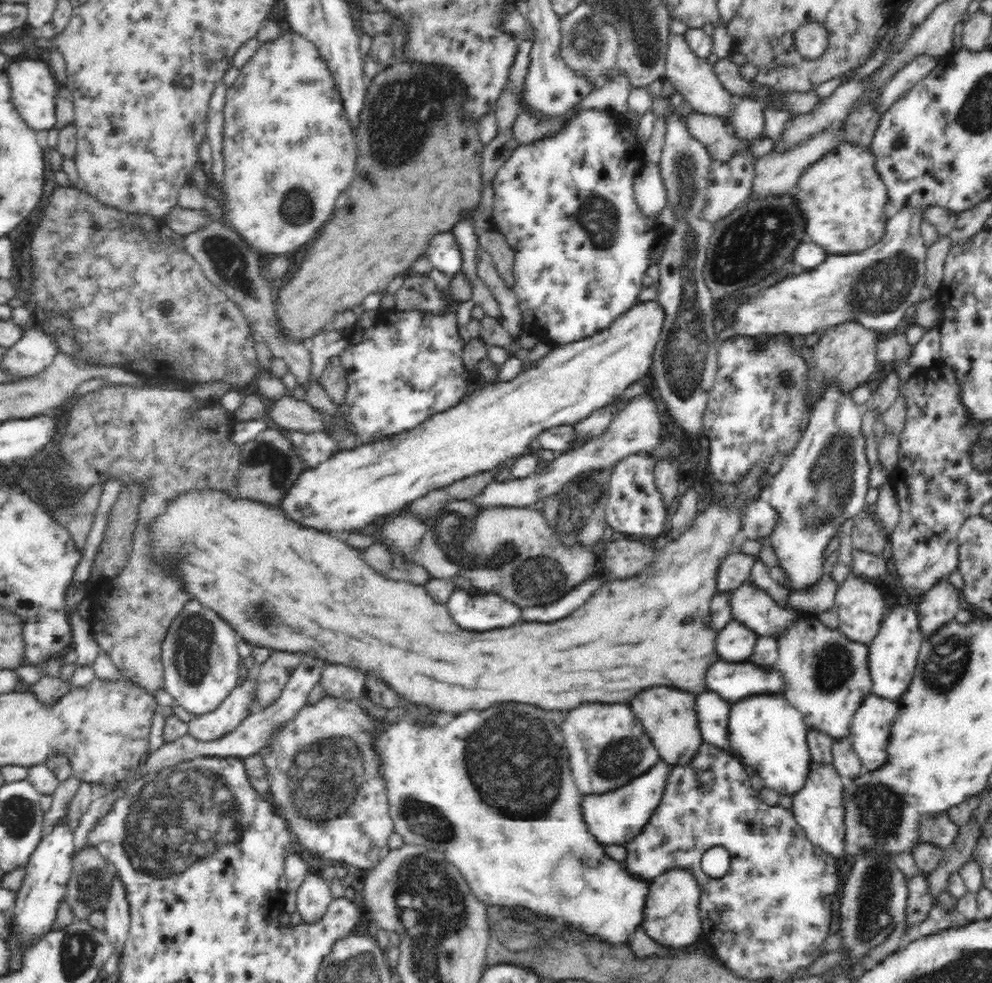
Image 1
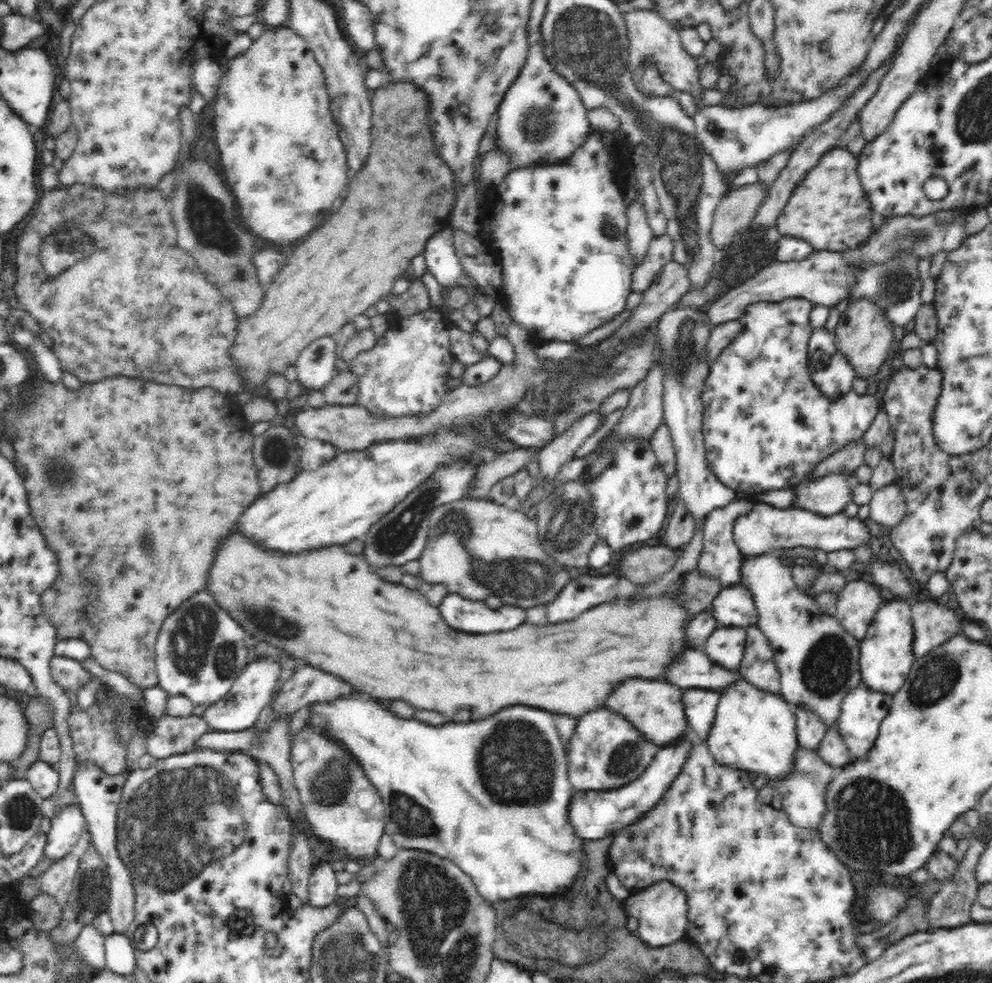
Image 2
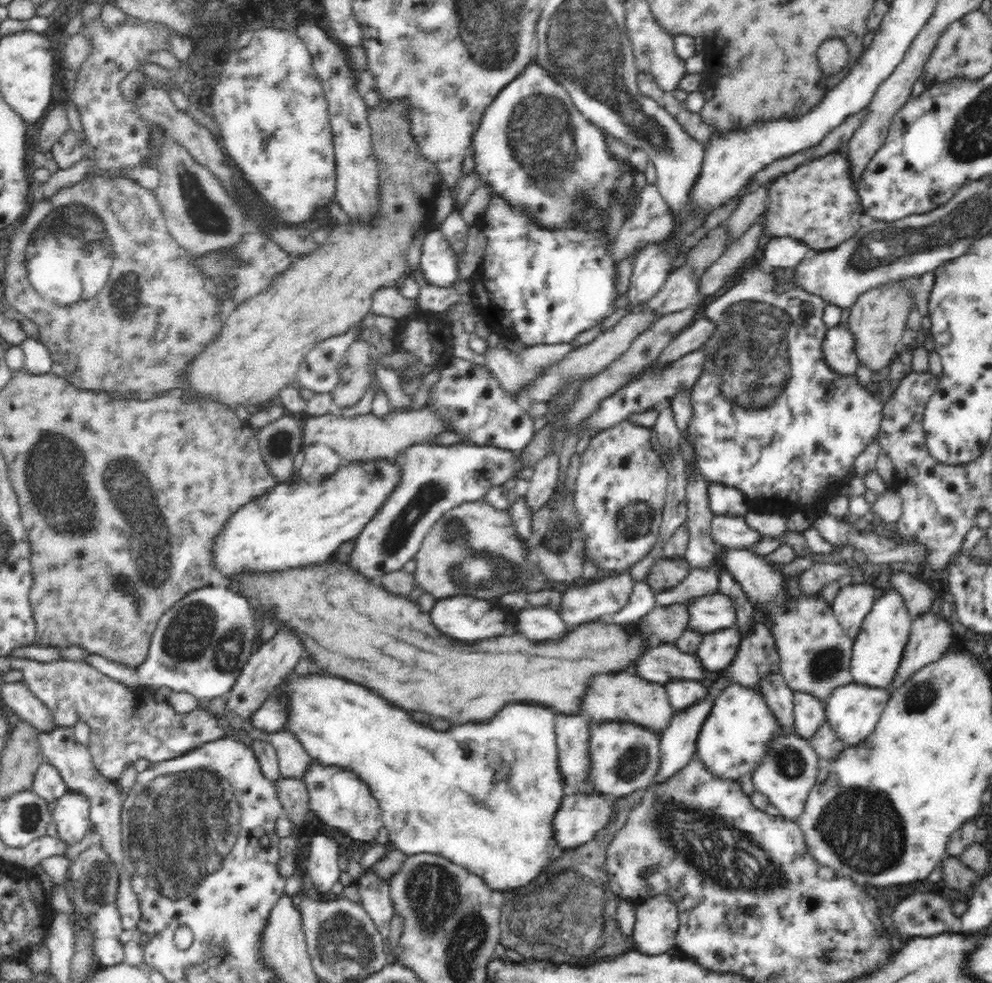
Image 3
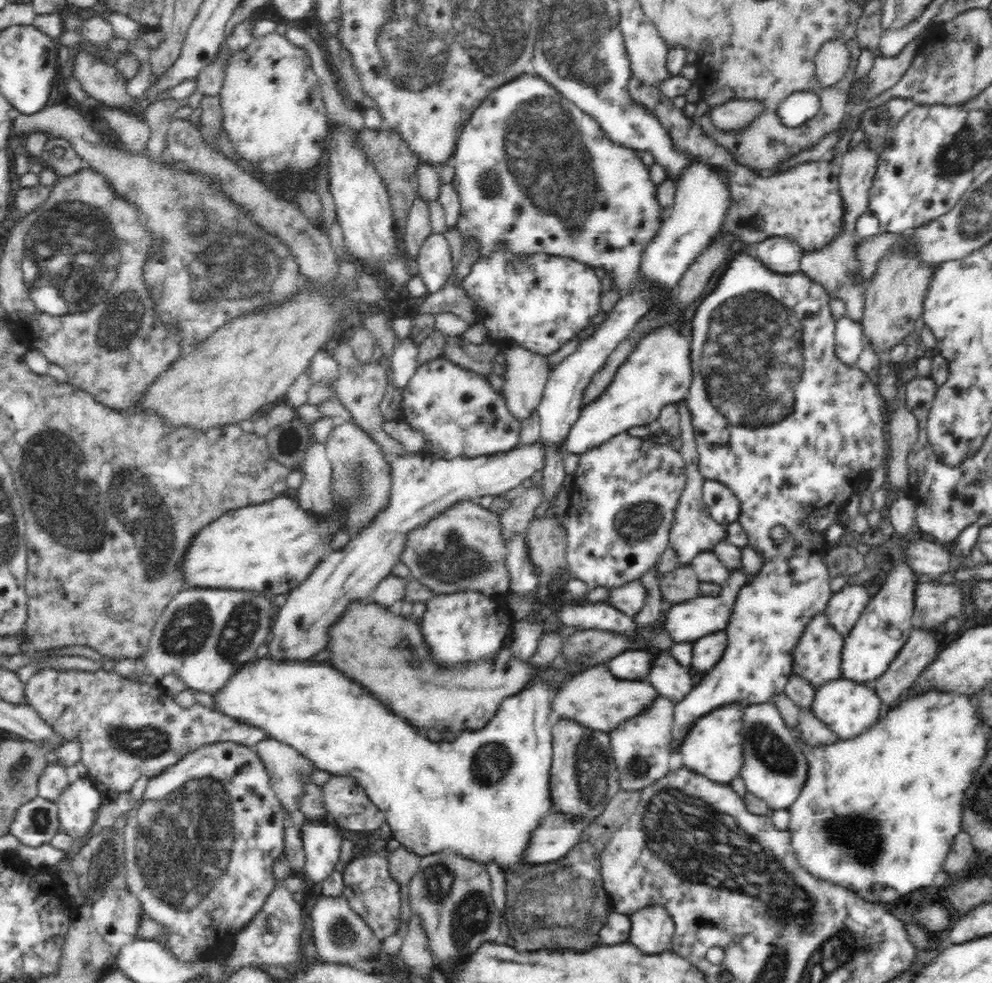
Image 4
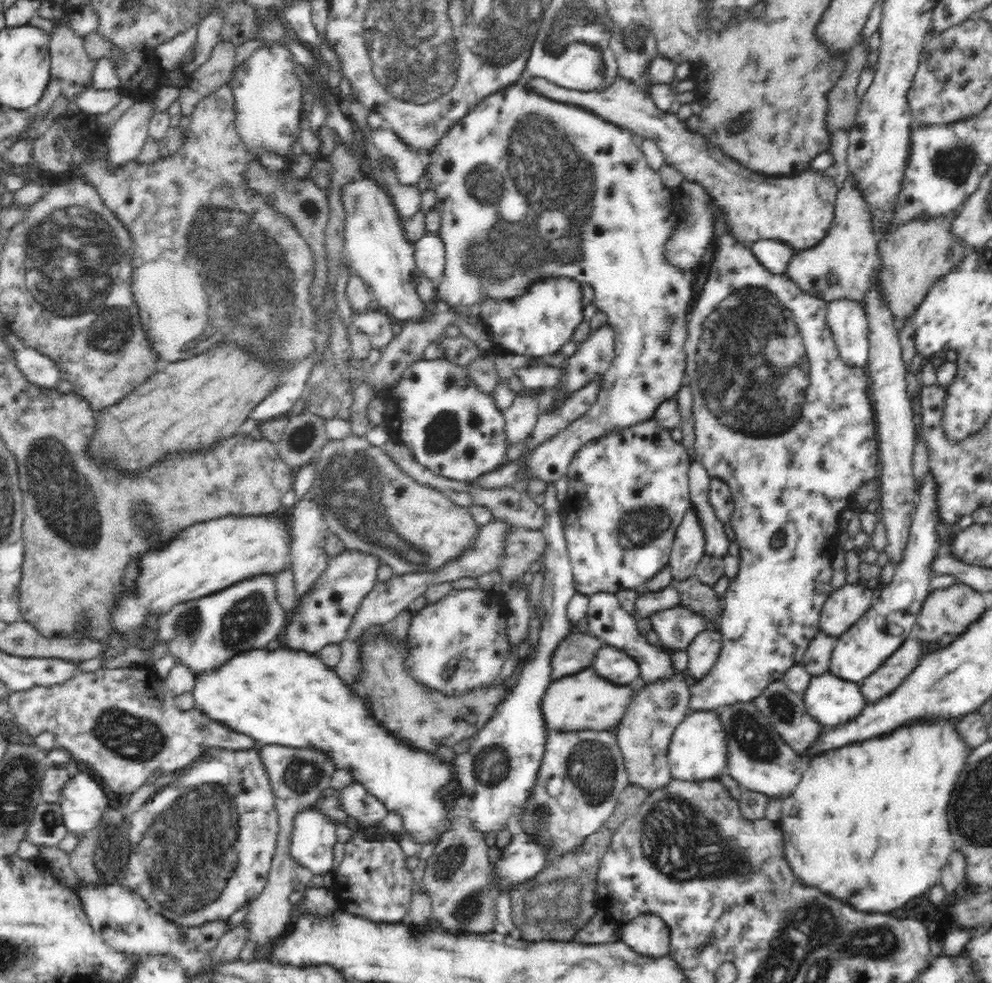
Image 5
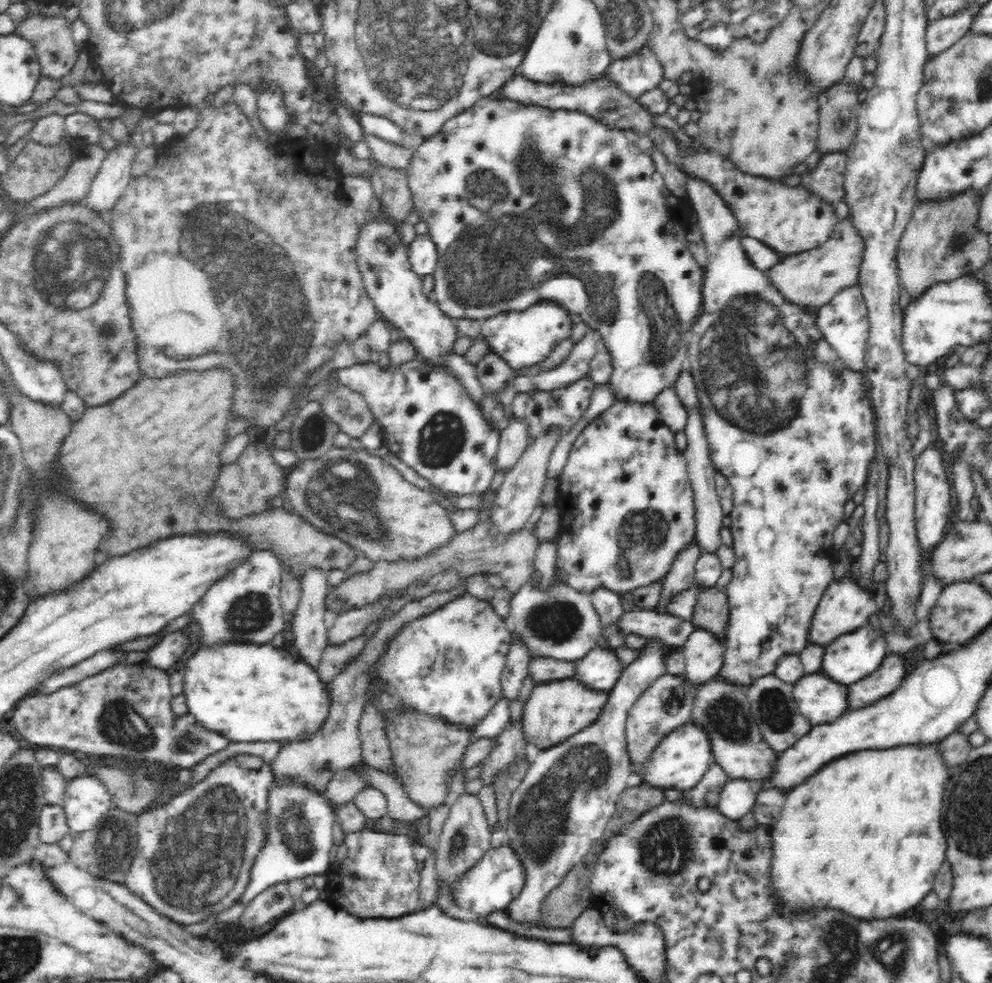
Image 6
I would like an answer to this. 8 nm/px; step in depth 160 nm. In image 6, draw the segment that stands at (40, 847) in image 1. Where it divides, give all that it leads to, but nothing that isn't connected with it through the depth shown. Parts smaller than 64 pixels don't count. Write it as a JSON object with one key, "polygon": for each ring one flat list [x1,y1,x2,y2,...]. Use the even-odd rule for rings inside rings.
{"polygon":[[79,774,67,784,63,808,68,826,77,834,100,828,104,814,114,805,111,794,100,780]]}

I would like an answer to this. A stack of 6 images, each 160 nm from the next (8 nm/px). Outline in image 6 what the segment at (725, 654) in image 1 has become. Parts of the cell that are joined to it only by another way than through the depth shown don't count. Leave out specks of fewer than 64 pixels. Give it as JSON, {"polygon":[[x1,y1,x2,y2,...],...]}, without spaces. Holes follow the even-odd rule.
{"polygon":[[695,628,679,649,685,661,682,676,696,686,713,679,724,668,724,642,711,631]]}

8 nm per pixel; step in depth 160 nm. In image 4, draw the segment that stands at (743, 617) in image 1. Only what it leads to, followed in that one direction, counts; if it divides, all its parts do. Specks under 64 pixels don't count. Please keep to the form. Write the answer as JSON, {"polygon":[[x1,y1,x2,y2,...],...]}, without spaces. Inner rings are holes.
{"polygon":[[730,569,728,581,729,582,724,586,720,597,713,598,701,596,699,598,684,601,683,603,678,603,670,607,670,610,666,612,666,619,663,620,662,627,674,643,693,643,695,640,698,640,707,634,725,630,725,627,728,626,732,605,734,602,736,602,736,596,738,595,738,592,741,590,742,586,748,582,747,574,741,569]]}

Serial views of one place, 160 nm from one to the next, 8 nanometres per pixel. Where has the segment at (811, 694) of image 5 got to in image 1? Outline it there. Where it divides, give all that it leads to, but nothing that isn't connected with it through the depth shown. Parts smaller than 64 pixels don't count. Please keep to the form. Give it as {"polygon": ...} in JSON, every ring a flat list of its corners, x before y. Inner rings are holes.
{"polygon":[[874,693,860,699,849,722,847,737,863,770,871,771,884,764,889,726,897,710,893,700]]}

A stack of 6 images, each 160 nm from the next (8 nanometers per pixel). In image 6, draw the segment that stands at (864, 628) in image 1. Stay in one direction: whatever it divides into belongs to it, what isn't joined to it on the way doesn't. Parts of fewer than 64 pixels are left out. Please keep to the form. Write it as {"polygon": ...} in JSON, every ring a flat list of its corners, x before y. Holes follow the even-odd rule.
{"polygon":[[852,577,834,578,824,592,822,599,814,609,807,632,807,642,810,645,828,646,835,638,868,625,868,617,878,613,873,596,868,595,856,585]]}

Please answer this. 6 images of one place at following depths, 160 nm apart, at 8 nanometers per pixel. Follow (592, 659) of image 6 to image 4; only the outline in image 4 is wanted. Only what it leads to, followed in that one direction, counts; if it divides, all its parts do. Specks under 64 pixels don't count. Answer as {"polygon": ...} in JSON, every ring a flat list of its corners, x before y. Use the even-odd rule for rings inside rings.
{"polygon":[[626,649,605,664,612,676,620,680,646,680,649,655,641,649]]}

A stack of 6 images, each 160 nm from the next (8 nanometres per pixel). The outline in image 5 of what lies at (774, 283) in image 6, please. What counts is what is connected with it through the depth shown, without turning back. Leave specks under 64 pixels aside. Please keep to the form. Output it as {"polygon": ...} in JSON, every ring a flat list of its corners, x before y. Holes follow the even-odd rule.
{"polygon":[[845,172,839,184,842,188,837,192,835,217,832,226,828,229,828,234,816,246,794,252,783,273,802,292,824,300,826,303,839,298,850,298,863,304,864,294,866,294,871,281,873,268,879,262,877,255,878,240,875,238,865,202,860,195,860,191,856,190,856,186,853,185,852,178,848,178]]}

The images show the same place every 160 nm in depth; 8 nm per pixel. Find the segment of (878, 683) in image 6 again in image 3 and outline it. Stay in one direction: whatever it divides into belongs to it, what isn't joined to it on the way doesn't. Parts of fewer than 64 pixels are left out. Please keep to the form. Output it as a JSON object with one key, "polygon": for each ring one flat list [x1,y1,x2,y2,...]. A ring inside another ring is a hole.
{"polygon":[[928,612,913,619,909,641,904,647,898,670,886,688,890,695,902,688,916,672,940,661,947,654,946,648,952,642,950,628,940,614]]}

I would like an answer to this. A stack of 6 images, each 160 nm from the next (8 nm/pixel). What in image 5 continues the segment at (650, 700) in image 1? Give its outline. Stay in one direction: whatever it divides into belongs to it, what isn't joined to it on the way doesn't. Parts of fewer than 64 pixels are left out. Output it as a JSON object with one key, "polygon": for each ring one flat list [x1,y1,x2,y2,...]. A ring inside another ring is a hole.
{"polygon":[[589,667,578,674,553,680,544,691,540,712,548,733,569,733,580,730,616,730,625,710,632,702,634,689,616,685,600,678]]}

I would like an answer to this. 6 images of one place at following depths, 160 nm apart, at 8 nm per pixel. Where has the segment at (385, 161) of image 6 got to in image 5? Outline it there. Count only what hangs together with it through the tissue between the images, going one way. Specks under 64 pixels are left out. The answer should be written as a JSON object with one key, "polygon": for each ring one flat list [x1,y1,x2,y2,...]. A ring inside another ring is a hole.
{"polygon":[[390,128,372,130,369,140,382,156,394,162,400,184,406,187,418,185,425,172,424,160,418,154,419,149,404,143]]}

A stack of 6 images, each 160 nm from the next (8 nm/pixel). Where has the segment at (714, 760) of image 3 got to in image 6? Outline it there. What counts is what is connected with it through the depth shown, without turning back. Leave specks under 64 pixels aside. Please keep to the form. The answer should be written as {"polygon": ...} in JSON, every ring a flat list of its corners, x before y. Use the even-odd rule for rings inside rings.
{"polygon":[[686,723,660,740,641,764,640,770,634,768,637,776,634,776,633,783,661,791,670,789,687,791,699,783,707,768,712,764,714,760,706,733,695,724]]}

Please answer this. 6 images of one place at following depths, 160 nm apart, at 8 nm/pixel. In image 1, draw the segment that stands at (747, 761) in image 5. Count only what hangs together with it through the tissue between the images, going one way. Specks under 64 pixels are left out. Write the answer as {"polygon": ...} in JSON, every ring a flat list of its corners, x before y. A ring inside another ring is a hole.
{"polygon":[[812,762,804,786,791,794,791,811,795,821,803,829,806,838,836,858,840,858,845,854,843,843,844,807,841,806,844,780,831,764]]}

